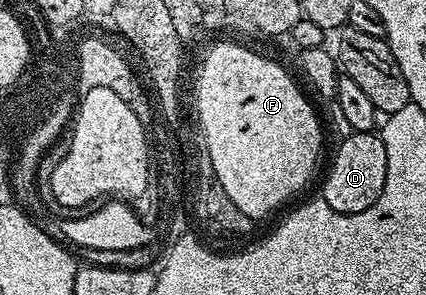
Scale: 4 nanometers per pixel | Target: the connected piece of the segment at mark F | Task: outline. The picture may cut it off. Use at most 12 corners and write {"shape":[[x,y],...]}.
{"shape":[[222,41],[197,73],[225,197],[275,212],[321,153],[279,62]]}

